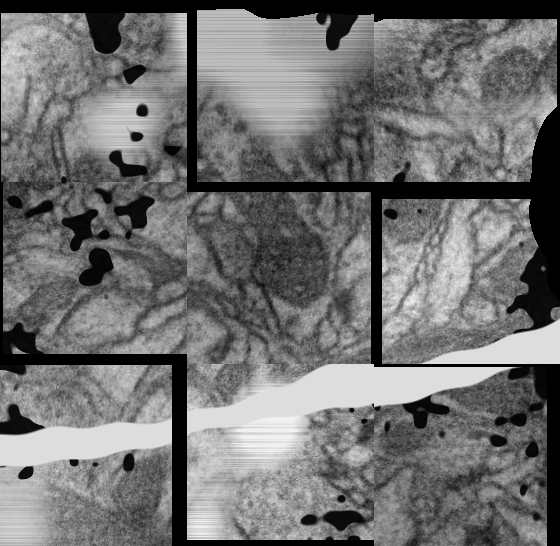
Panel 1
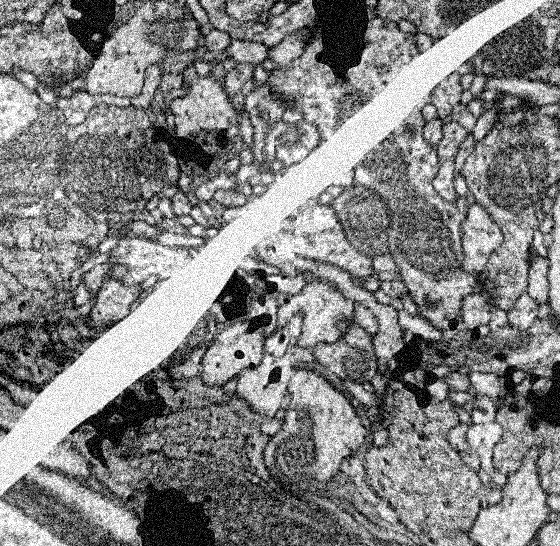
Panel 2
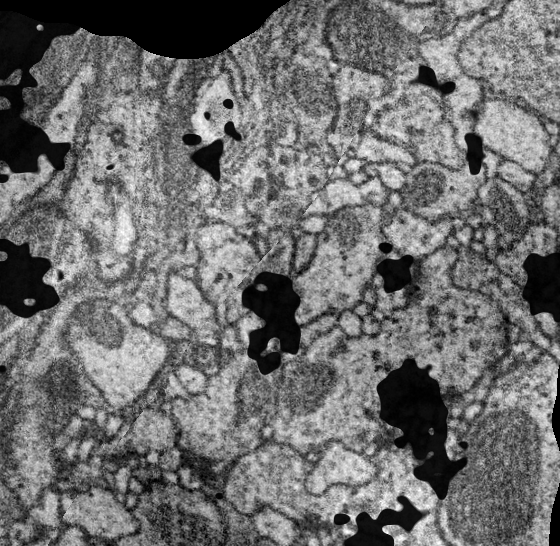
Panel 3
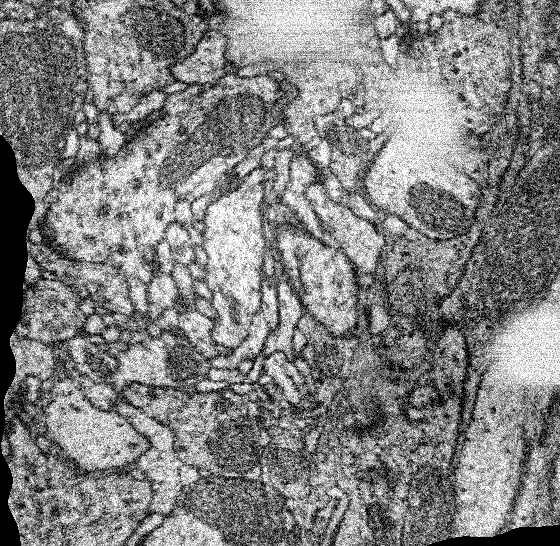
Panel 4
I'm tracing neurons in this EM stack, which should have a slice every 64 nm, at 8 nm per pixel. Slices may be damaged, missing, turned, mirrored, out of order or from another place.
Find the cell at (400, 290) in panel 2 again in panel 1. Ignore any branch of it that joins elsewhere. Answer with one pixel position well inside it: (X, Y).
(253, 316)

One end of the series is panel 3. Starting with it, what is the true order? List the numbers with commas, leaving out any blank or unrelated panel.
3, 4, 1, 2

